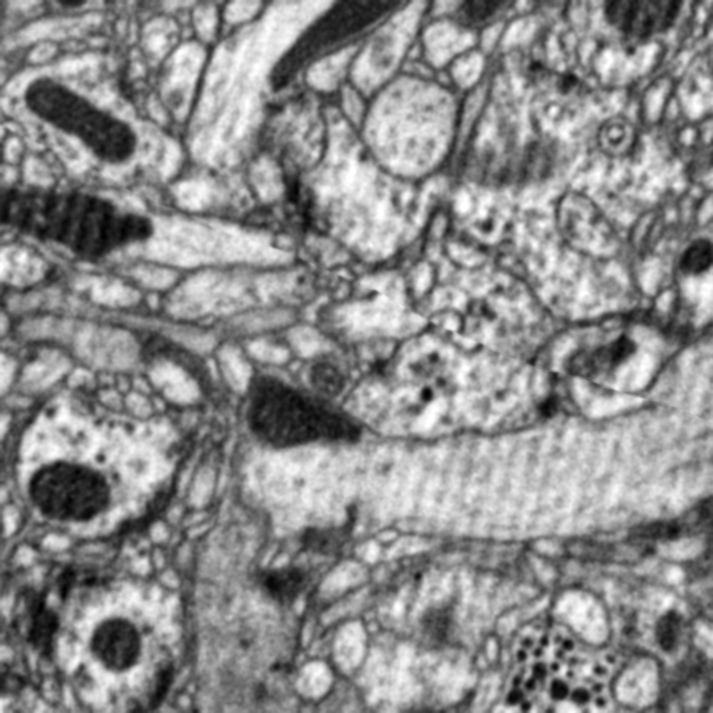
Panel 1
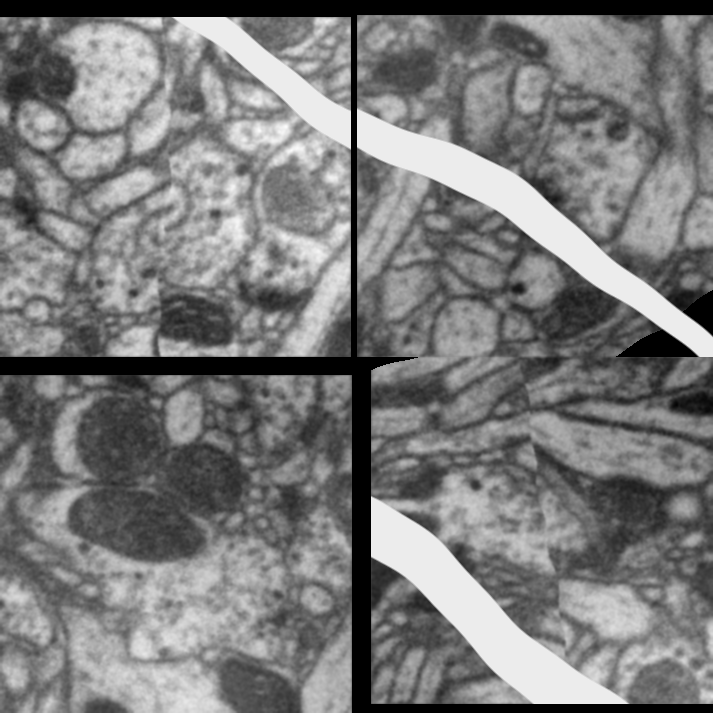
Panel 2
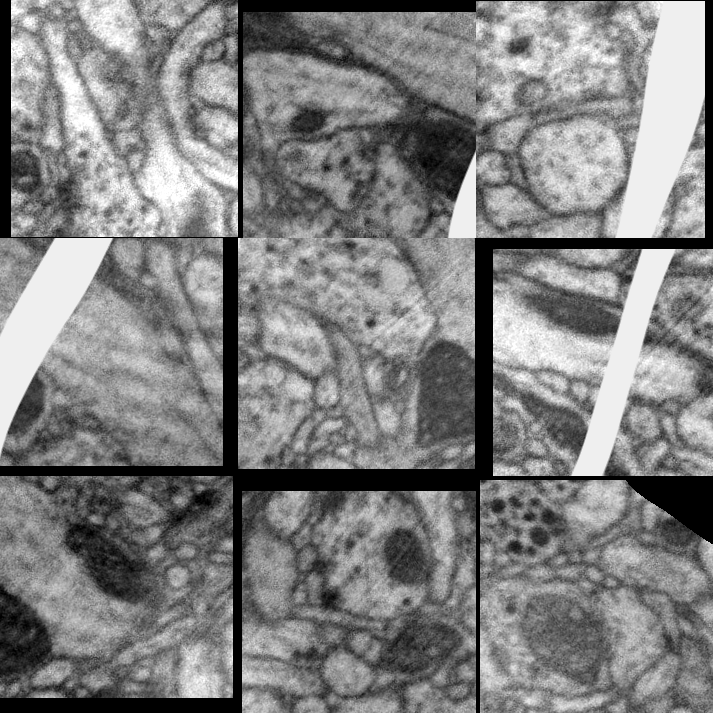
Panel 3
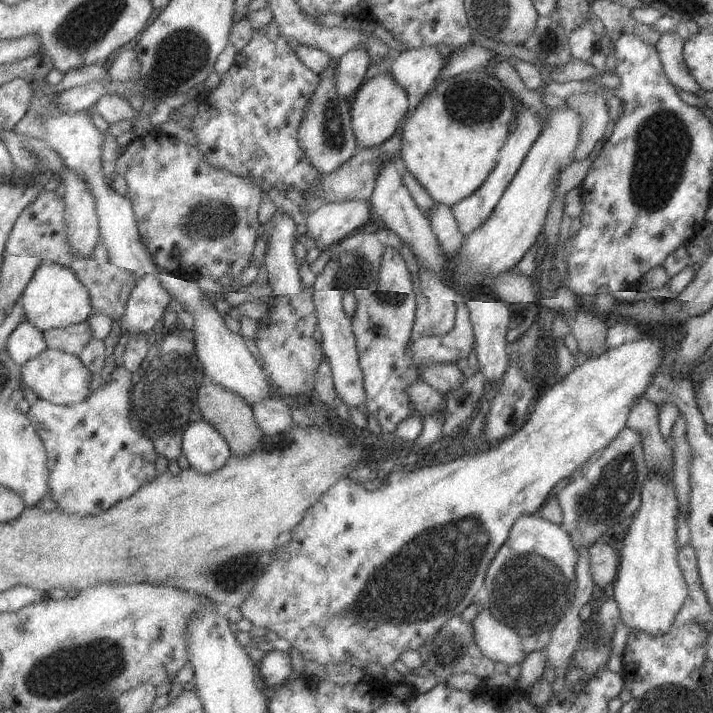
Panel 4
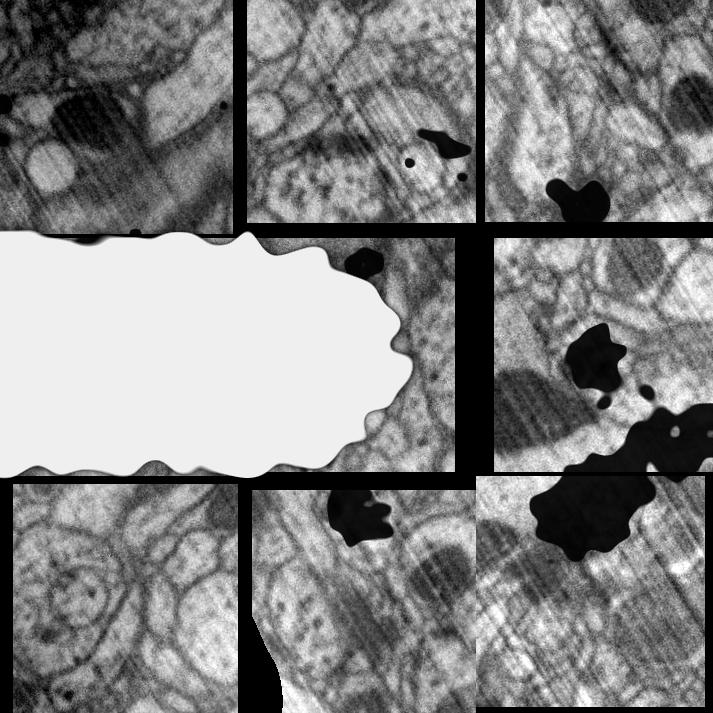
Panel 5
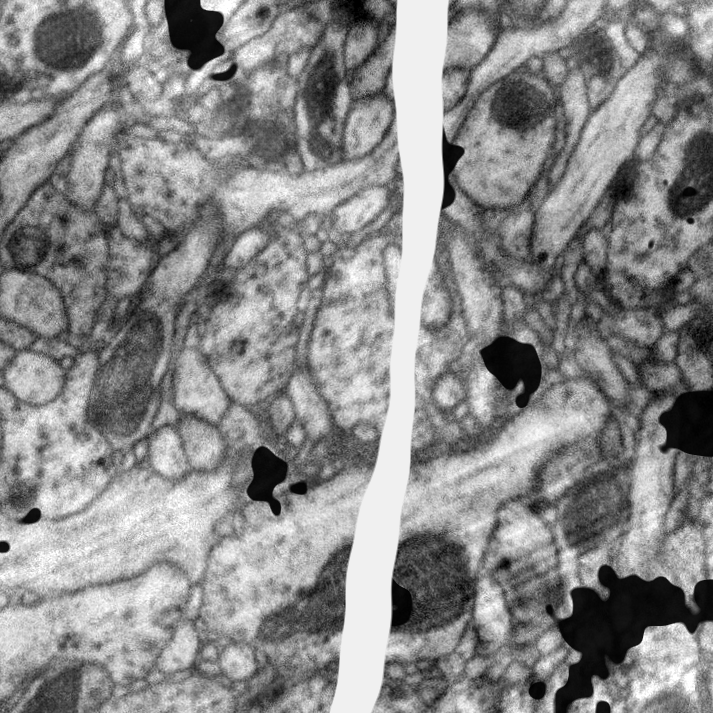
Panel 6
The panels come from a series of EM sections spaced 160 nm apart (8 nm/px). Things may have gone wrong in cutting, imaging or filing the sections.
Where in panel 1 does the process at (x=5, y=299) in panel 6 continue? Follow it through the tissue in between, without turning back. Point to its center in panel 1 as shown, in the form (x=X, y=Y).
(x=14, y=266)

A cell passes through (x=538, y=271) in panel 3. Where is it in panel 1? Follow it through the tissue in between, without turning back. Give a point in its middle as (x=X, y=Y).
(x=323, y=75)

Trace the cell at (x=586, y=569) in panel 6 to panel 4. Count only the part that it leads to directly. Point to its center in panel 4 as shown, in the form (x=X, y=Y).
(x=603, y=561)

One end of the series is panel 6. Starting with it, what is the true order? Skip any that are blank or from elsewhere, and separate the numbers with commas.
6, 4, 2, 5, 3, 1

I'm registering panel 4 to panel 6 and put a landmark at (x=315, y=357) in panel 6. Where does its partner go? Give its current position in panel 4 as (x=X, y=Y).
(x=352, y=361)

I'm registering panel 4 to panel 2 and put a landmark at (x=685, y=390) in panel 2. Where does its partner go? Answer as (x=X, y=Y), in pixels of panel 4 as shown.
(x=646, y=477)

